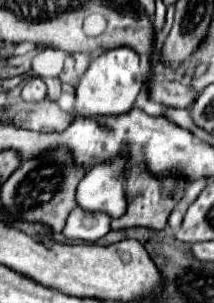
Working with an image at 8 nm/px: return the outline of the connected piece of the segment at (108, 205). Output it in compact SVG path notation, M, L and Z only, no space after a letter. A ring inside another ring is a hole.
M120 151L114 159L94 165L78 185L78 205L88 211L106 211L112 217L120 217L126 211L126 161L126 151Z

